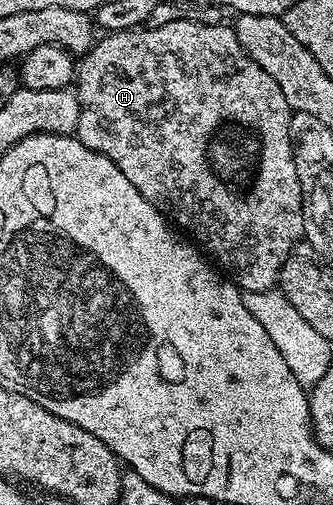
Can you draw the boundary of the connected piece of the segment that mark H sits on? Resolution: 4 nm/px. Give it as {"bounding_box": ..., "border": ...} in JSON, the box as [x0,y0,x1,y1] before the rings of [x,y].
{"bounding_box":[74,19,304,292],"border":[[[185,19],[170,21],[170,25],[134,31],[114,31],[100,38],[93,42],[91,51],[78,63],[74,90],[78,97],[80,112],[78,113],[78,125],[74,132],[75,138],[91,151],[97,151],[110,157],[110,161],[114,161],[114,165],[118,165],[118,169],[122,169],[126,181],[130,181],[130,185],[134,185],[134,189],[138,189],[138,193],[142,193],[142,197],[146,197],[146,201],[150,201],[150,205],[158,208],[160,214],[171,220],[181,232],[189,231],[193,235],[191,238],[221,268],[225,267],[223,270],[227,272],[241,292],[273,290],[277,286],[280,270],[286,257],[296,248],[297,243],[304,239],[302,185],[298,181],[298,169],[294,165],[292,130],[290,129],[293,110],[286,101],[286,93],[282,93],[282,89],[278,89],[278,81],[274,81],[274,77],[270,77],[270,73],[266,73],[266,69],[262,69],[262,65],[255,63],[245,53],[235,30],[219,31],[214,24],[207,23],[207,21],[198,23]]]}

